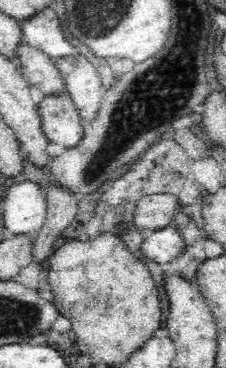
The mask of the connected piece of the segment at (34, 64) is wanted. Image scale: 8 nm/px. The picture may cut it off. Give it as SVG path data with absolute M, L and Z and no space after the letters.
M26 42L18 46L17 55L18 68L32 86L46 96L67 92L66 82L62 79L55 59Z

